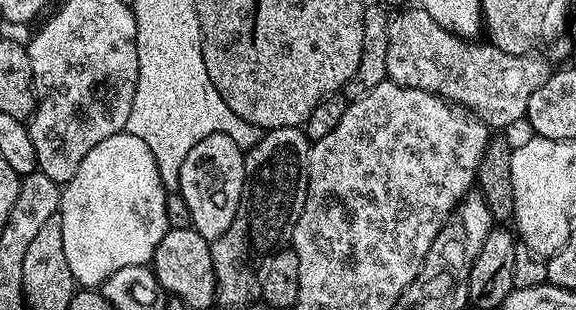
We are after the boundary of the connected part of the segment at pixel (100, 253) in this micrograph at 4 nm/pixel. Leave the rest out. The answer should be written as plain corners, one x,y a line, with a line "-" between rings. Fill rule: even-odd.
127,133
98,141
98,145
82,157
78,173
74,173
69,183
63,184
60,193
58,214
62,221
62,249
66,249
66,265
70,265
70,273
77,284
81,288
96,289
111,275
118,273
118,269
126,269
126,265
151,264
158,241
162,241
164,234
170,230
166,213
168,197
154,153
150,153
146,141
138,141
138,137

